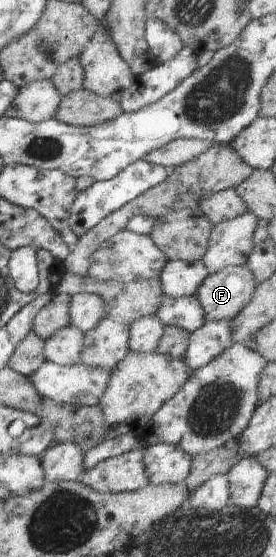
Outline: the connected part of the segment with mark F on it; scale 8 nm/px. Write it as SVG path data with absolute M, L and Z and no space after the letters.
M246 265L209 273L194 295L205 314L205 323L234 319L252 299L256 286L254 274Z

